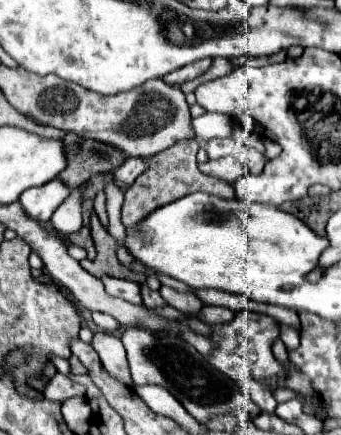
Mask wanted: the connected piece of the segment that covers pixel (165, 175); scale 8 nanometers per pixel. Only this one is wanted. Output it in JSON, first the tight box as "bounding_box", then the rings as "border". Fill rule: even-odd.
{"bounding_box":[121,139,235,229],"border":[[[183,139],[183,141],[179,141],[171,147],[167,147],[165,151],[161,151],[161,153],[147,159],[147,169],[125,191],[125,201],[123,201],[123,207],[121,207],[121,221],[127,229],[133,227],[133,223],[141,221],[149,211],[161,207],[163,203],[171,203],[179,197],[185,197],[185,195],[195,193],[195,191],[217,195],[221,199],[235,197],[233,195],[233,185],[227,185],[221,179],[203,175],[197,169],[197,161],[195,161],[197,151],[199,151],[199,141],[197,139]]]}

